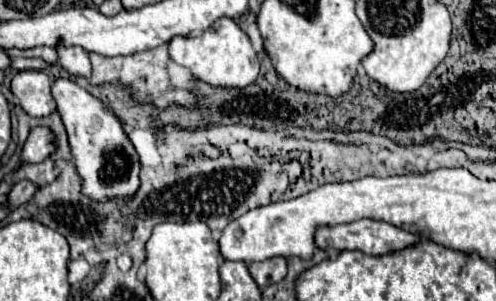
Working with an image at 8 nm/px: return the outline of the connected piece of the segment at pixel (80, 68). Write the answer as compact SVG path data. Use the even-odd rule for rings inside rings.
M58 46L56 48L58 54L60 54L60 66L64 70L68 70L72 76L82 76L82 78L90 78L92 74L92 66L90 66L90 58L88 58L88 52L82 50L80 46L72 46L72 48L66 48L66 46Z

